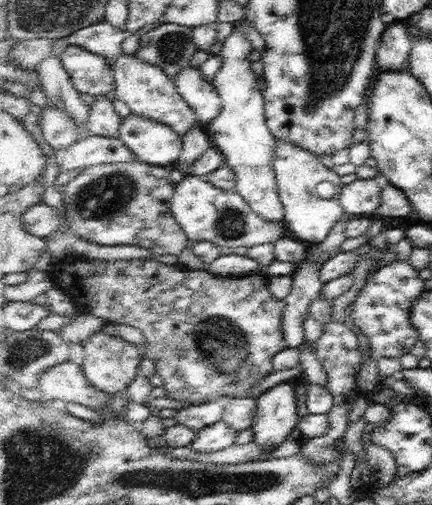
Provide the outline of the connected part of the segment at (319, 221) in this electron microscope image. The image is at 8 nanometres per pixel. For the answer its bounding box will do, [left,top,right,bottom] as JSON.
[276,140,347,245]

